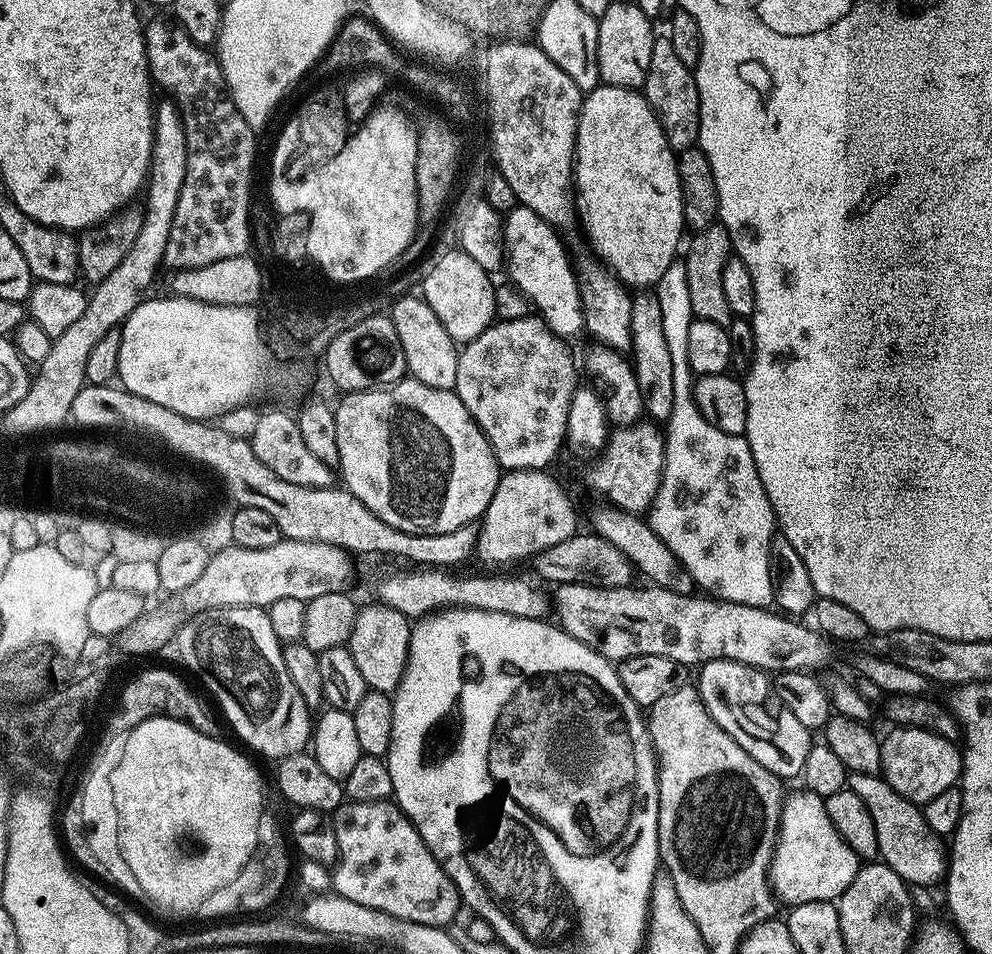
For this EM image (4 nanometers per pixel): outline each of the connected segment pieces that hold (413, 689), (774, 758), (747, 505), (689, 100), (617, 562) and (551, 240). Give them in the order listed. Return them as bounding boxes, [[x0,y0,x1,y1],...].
[[386,608,661,931],[698,660,814,777],[647,258,778,608],[642,35,700,154],[534,531,633,588],[502,206,584,337]]

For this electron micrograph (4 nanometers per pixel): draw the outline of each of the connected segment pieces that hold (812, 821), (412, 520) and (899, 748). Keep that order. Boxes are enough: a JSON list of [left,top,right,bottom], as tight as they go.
[[772,790,862,905],[335,378,502,535],[880,726,962,806]]

